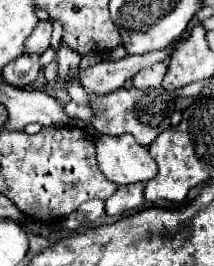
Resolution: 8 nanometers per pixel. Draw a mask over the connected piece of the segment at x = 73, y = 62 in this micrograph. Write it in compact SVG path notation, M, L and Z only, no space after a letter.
M61 43L61 49L57 51L57 65L59 65L59 81L67 83L73 81L79 75L79 61L81 55L77 55L73 49Z

